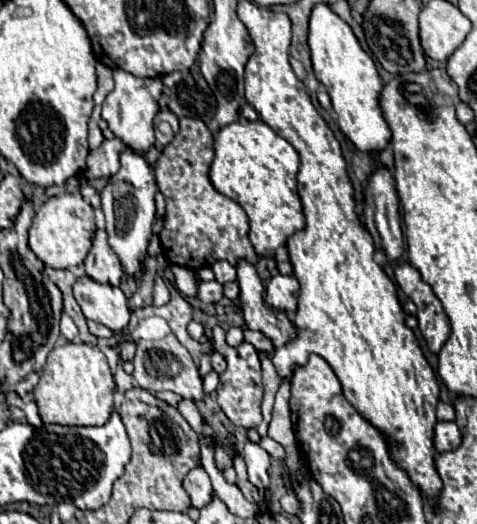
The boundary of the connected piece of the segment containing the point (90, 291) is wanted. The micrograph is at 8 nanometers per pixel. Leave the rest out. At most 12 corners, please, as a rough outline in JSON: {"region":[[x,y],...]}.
{"region":[[83,275],[73,295],[87,319],[121,333],[129,323],[119,287]]}

